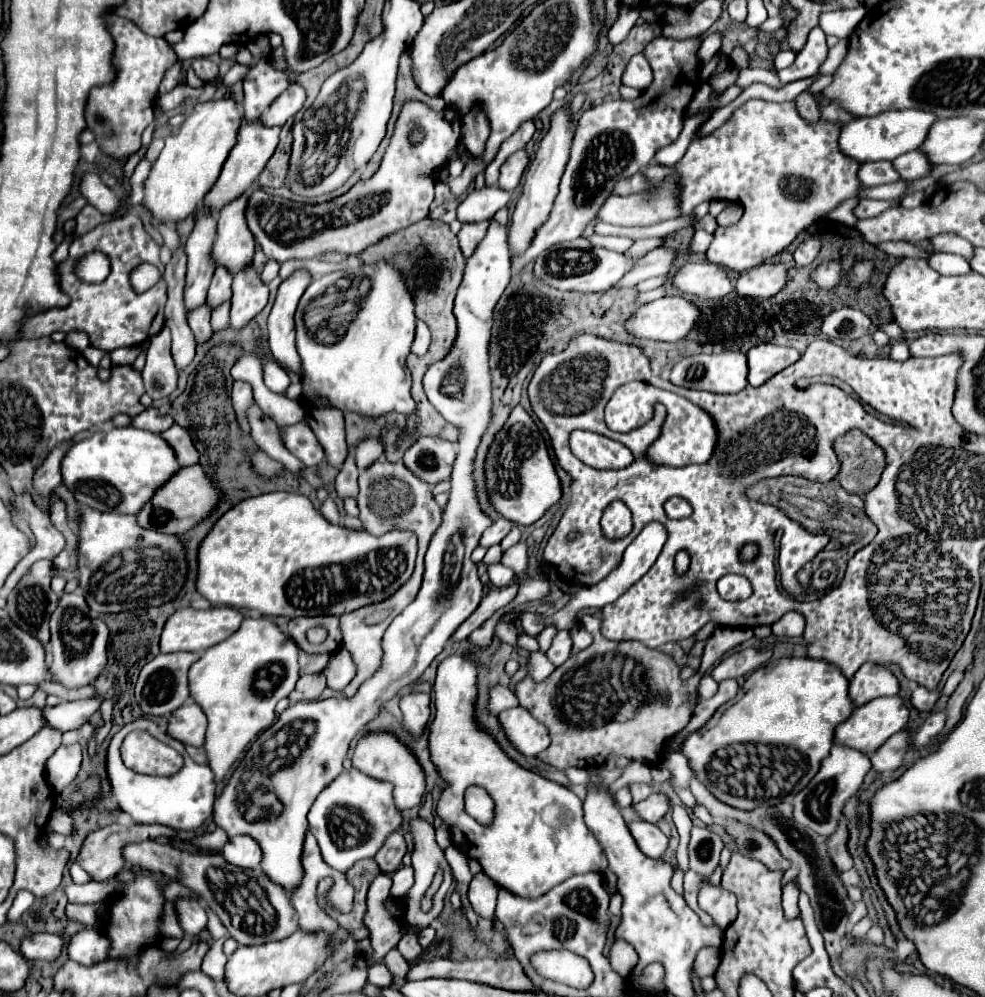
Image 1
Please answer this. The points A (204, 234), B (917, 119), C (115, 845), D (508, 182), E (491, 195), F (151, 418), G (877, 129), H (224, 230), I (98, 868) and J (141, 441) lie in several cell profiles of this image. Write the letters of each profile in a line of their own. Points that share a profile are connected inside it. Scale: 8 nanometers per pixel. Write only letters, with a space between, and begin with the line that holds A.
A
B G
C I
D
E
F
H
J

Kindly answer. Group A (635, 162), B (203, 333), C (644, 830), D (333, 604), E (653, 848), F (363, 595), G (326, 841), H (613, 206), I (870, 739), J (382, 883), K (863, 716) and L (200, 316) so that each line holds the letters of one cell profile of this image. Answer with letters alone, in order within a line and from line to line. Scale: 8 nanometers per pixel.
A
B L
C E
D F
G
H
I K
J

